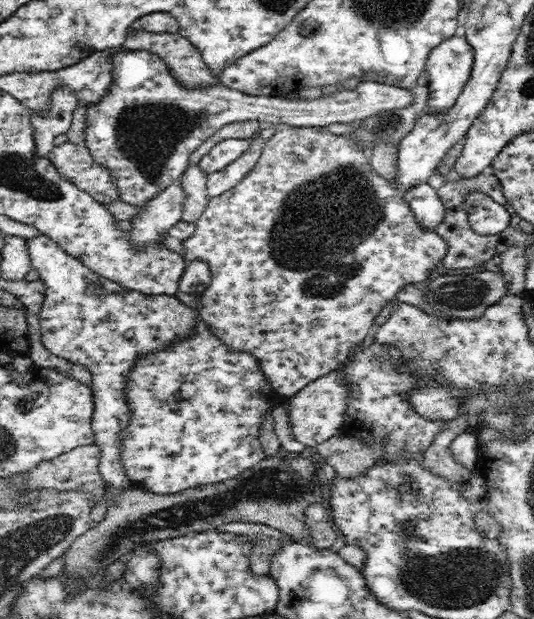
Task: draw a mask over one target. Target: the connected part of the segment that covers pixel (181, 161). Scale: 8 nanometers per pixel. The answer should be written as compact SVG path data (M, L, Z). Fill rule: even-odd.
M119 50L111 59L111 67L110 91L100 103L87 107L85 142L92 159L109 170L120 200L131 205L143 205L160 191L167 189L167 185L178 182L188 168L190 155L203 141L225 125L253 120L265 125L287 124L290 127L322 128L334 123L350 124L374 118L375 115L403 109L413 103L411 89L391 87L373 81L360 82L351 91L345 91L340 86L328 89L322 97L313 101L300 98L298 94L294 99L246 95L222 83L214 84L211 88L183 88L183 84L179 84L161 57L145 50Z

